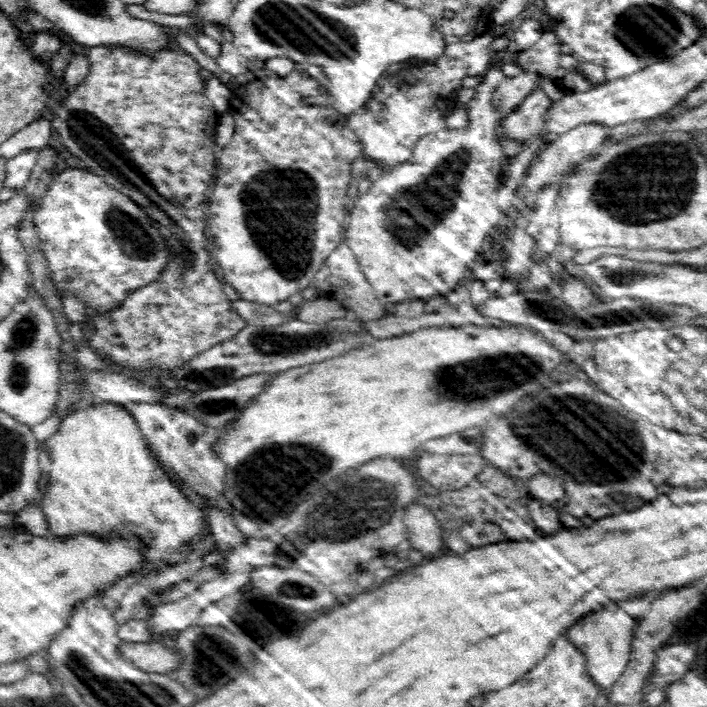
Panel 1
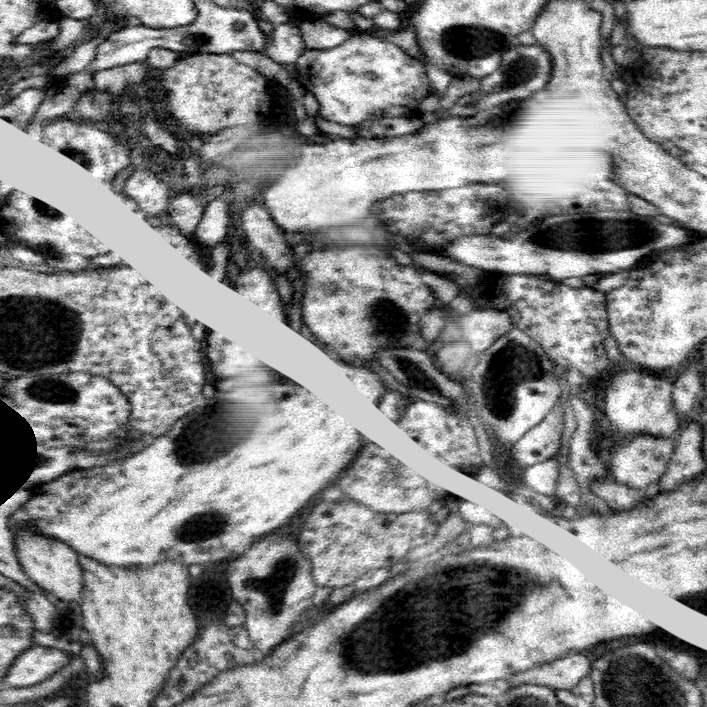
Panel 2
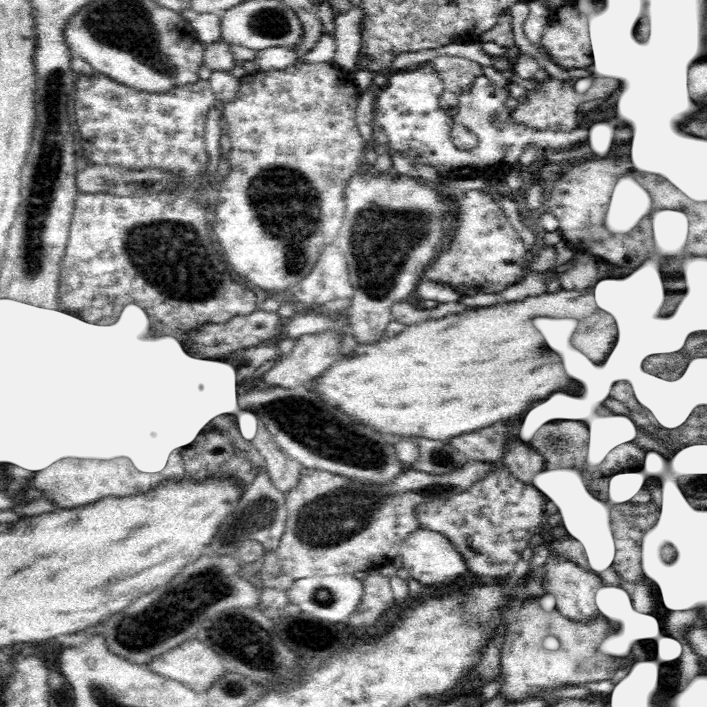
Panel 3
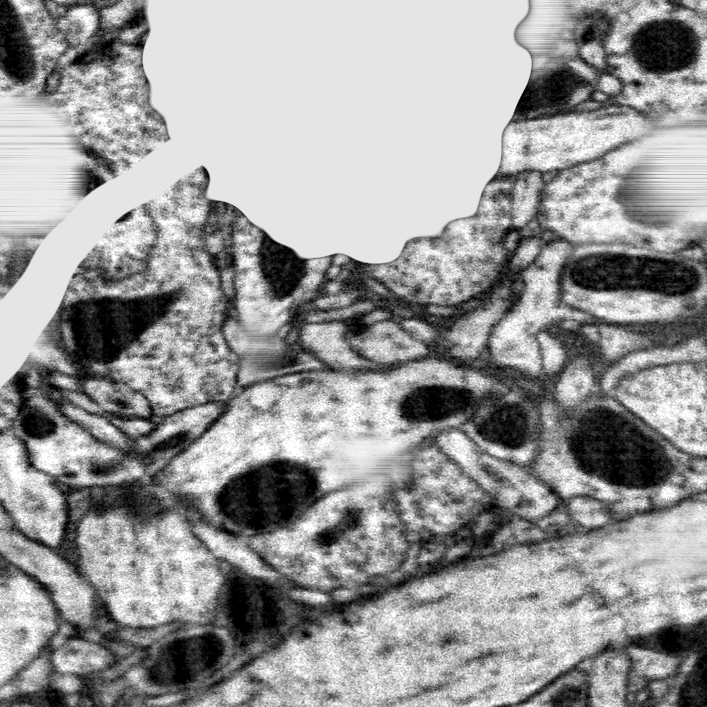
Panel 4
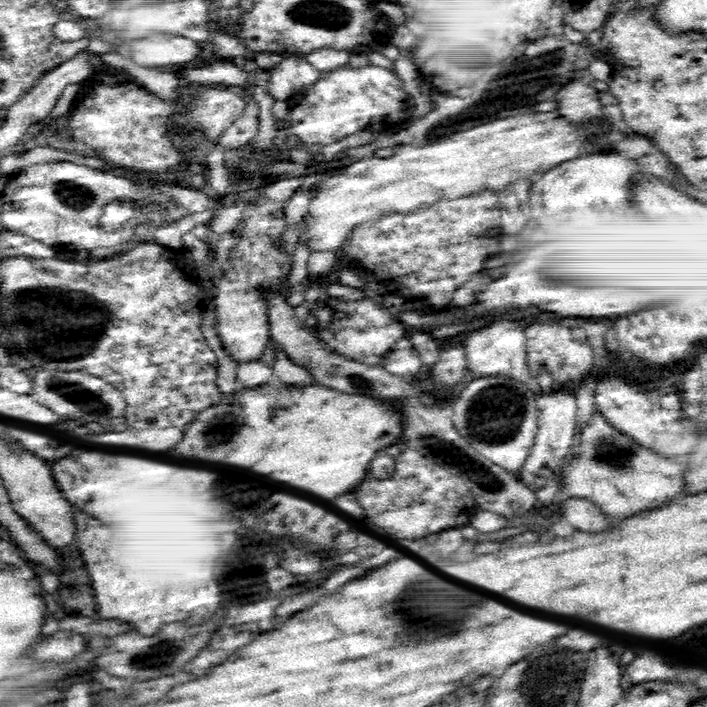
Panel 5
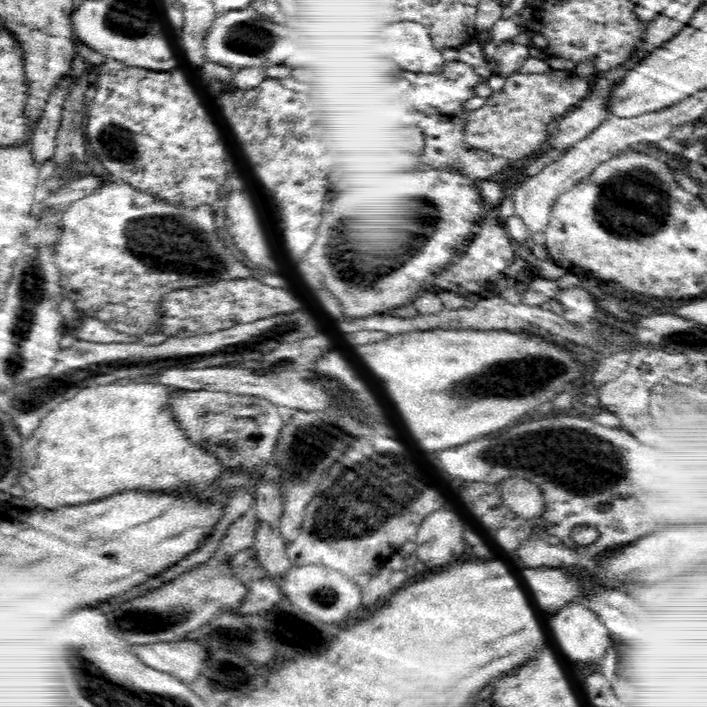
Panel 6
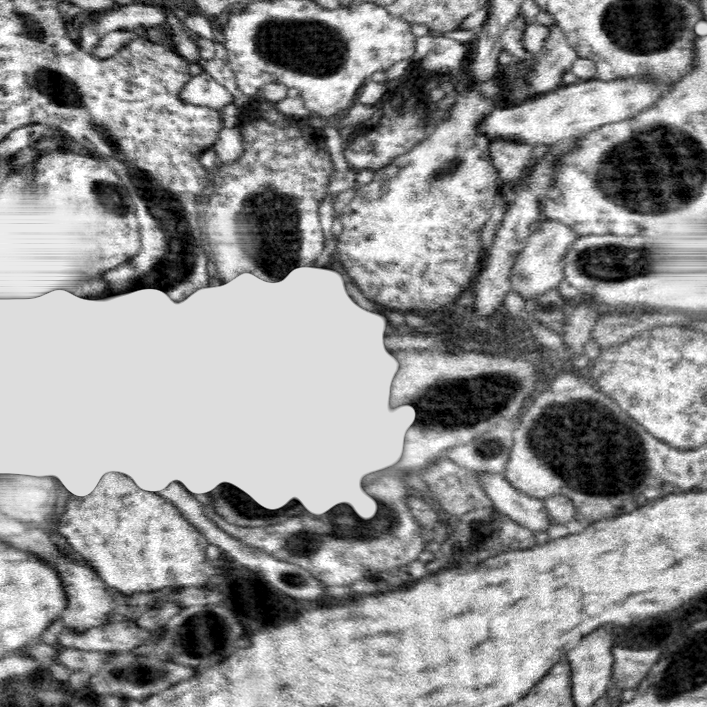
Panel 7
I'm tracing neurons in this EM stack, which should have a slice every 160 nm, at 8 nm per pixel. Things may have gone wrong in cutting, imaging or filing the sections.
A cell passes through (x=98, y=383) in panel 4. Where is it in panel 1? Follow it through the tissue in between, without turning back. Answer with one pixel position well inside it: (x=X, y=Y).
(x=188, y=445)

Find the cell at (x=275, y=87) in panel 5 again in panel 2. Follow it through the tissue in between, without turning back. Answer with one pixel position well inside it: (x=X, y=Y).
(x=320, y=34)

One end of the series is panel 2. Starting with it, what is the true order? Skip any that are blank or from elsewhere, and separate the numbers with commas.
2, 5, 4, 7, 1, 6, 3

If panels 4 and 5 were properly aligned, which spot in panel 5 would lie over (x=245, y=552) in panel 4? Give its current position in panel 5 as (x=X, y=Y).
(x=245, y=530)

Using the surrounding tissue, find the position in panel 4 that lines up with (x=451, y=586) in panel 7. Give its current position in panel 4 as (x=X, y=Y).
(x=450, y=584)

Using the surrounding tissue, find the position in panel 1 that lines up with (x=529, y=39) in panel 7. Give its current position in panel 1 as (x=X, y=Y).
(x=538, y=44)

